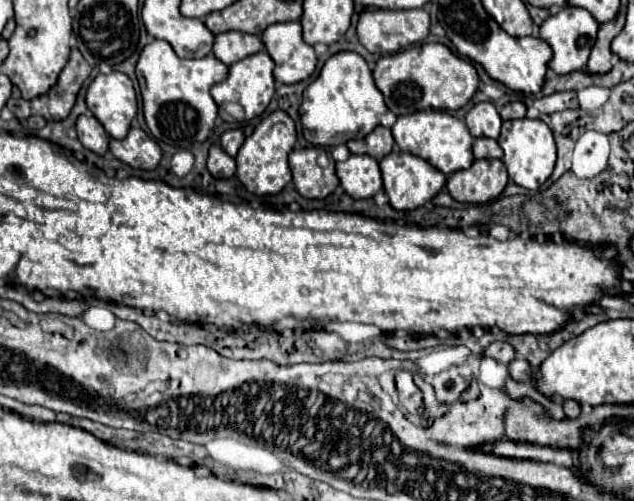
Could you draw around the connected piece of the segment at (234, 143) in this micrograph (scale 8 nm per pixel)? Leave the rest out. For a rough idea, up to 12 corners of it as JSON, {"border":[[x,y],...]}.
{"border":[[228,130],[220,138],[226,154],[236,156],[244,140],[244,130]]}

